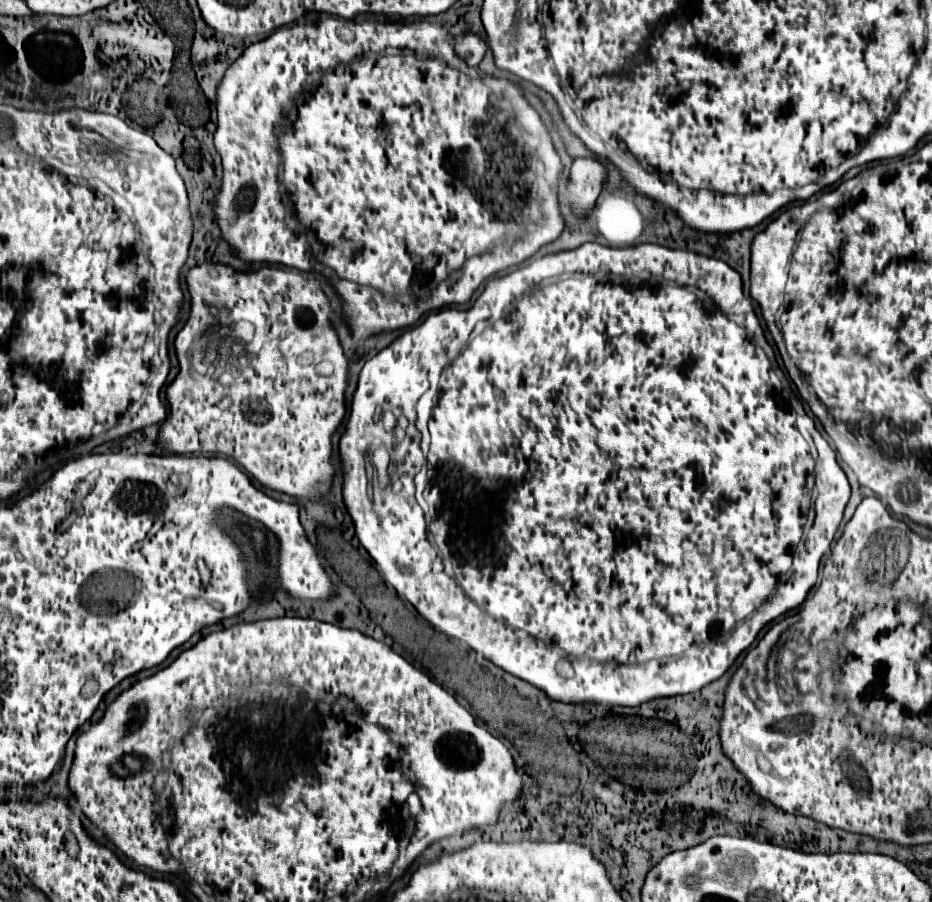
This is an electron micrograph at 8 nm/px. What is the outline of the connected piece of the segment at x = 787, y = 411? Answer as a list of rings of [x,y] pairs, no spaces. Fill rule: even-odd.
[[[583,244],[583,246],[579,246],[579,248],[575,248],[575,250],[569,250],[569,252],[559,252],[559,254],[553,254],[553,256],[551,256],[551,258],[541,258],[541,260],[535,260],[535,262],[533,262],[533,264],[529,264],[529,266],[523,266],[523,268],[519,268],[519,270],[517,270],[517,272],[511,272],[511,274],[507,274],[507,276],[505,276],[505,278],[496,278],[496,279],[491,279],[491,280],[489,280],[489,281],[488,281],[488,282],[487,282],[487,285],[486,285],[486,287],[485,287],[485,289],[484,289],[484,291],[483,291],[483,292],[482,292],[482,294],[481,294],[481,295],[480,295],[480,296],[479,296],[479,299],[477,299],[477,300],[476,300],[476,301],[475,301],[475,304],[473,304],[473,306],[471,306],[471,308],[469,308],[469,309],[468,309],[468,310],[465,310],[465,311],[461,311],[461,310],[441,310],[441,312],[433,312],[433,314],[429,314],[429,316],[427,316],[427,318],[425,318],[425,320],[423,320],[423,322],[421,322],[421,324],[419,324],[419,326],[413,326],[413,328],[409,328],[409,330],[407,330],[407,332],[405,332],[405,334],[401,334],[401,336],[399,336],[399,338],[397,338],[397,340],[395,340],[395,342],[393,342],[393,344],[389,344],[389,346],[387,346],[387,348],[385,348],[385,350],[381,350],[381,352],[379,352],[379,354],[375,354],[375,356],[373,356],[373,358],[371,358],[371,360],[367,360],[367,362],[365,362],[365,366],[363,366],[363,368],[361,368],[361,372],[359,372],[359,382],[357,382],[357,390],[355,390],[355,394],[353,394],[353,400],[351,400],[351,410],[349,410],[349,418],[347,418],[347,424],[345,424],[345,432],[343,432],[343,436],[341,436],[341,440],[339,440],[339,454],[341,454],[341,464],[343,464],[343,502],[345,502],[345,508],[347,508],[347,512],[349,512],[349,516],[351,516],[351,520],[353,520],[353,524],[355,524],[355,534],[357,534],[357,538],[359,538],[359,542],[361,542],[361,546],[363,546],[363,548],[365,548],[365,550],[367,550],[367,552],[369,552],[369,556],[371,556],[371,558],[373,558],[373,560],[375,560],[375,564],[377,564],[377,568],[381,568],[381,576],[383,576],[383,578],[385,578],[385,582],[387,582],[387,584],[391,584],[391,586],[393,586],[393,588],[395,588],[395,590],[397,590],[397,594],[399,594],[399,596],[405,596],[405,600],[409,600],[409,602],[411,602],[411,604],[413,604],[413,606],[415,606],[415,610],[417,610],[417,612],[419,612],[419,614],[421,614],[421,616],[423,616],[423,618],[425,618],[425,620],[427,620],[427,622],[429,622],[429,624],[431,624],[431,626],[433,626],[433,628],[435,628],[435,630],[439,630],[439,632],[443,632],[443,634],[447,634],[447,636],[449,636],[449,638],[457,638],[457,640],[461,640],[461,642],[463,642],[463,644],[467,644],[467,646],[469,646],[469,648],[473,648],[473,650],[475,650],[475,652],[477,652],[477,654],[481,654],[481,656],[483,656],[483,658],[487,658],[487,660],[491,660],[491,662],[493,662],[493,664],[497,664],[497,666],[499,666],[499,668],[503,668],[503,670],[505,670],[505,672],[509,672],[509,674],[513,674],[513,676],[517,676],[517,678],[521,678],[521,680],[525,680],[525,682],[529,682],[529,684],[533,684],[533,686],[537,686],[537,688],[541,688],[541,690],[543,690],[543,692],[545,692],[545,694],[547,694],[547,696],[549,696],[549,698],[553,698],[553,700],[561,700],[561,702],[599,702],[599,704],[617,704],[617,706],[639,706],[639,704],[643,704],[643,702],[649,702],[649,700],[653,700],[653,698],[663,698],[663,696],[677,696],[677,694],[689,694],[689,692],[697,692],[697,690],[701,690],[701,688],[703,688],[703,686],[707,686],[707,684],[711,684],[711,682],[715,682],[715,680],[719,680],[719,678],[721,678],[721,676],[723,676],[723,674],[725,674],[725,672],[727,672],[727,670],[729,670],[729,668],[731,668],[731,666],[733,666],[733,662],[735,662],[735,660],[737,660],[737,656],[739,656],[739,654],[741,654],[741,652],[743,652],[743,650],[747,650],[747,648],[749,648],[749,646],[751,646],[751,644],[753,644],[753,642],[755,642],[755,638],[757,638],[757,634],[759,634],[759,632],[761,632],[761,628],[763,628],[763,626],[765,626],[765,624],[769,624],[769,622],[773,622],[773,620],[775,620],[775,618],[779,618],[779,616],[781,616],[781,614],[785,614],[785,612],[789,612],[789,610],[793,610],[793,608],[797,608],[797,606],[799,606],[799,604],[801,604],[801,602],[803,602],[803,600],[805,600],[805,598],[807,598],[807,592],[809,592],[809,590],[811,590],[811,588],[813,588],[813,584],[815,584],[815,582],[817,582],[817,570],[819,570],[819,560],[821,560],[821,556],[823,556],[823,554],[825,554],[825,552],[829,552],[829,548],[831,548],[831,542],[833,542],[833,538],[835,538],[835,532],[837,532],[837,528],[839,528],[839,524],[841,524],[841,518],[843,518],[843,510],[845,510],[845,504],[847,504],[847,500],[849,500],[849,494],[851,494],[851,486],[849,486],[849,480],[847,480],[847,476],[845,476],[845,472],[843,472],[843,470],[841,470],[841,466],[839,466],[839,464],[837,464],[837,460],[835,460],[835,452],[833,452],[833,448],[831,448],[831,446],[829,446],[829,444],[827,444],[827,440],[825,440],[825,438],[823,438],[823,436],[821,436],[821,434],[819,434],[819,432],[817,432],[817,430],[815,430],[815,424],[814,424],[814,422],[813,422],[813,418],[811,418],[811,417],[810,417],[810,416],[809,416],[809,415],[808,415],[808,414],[807,414],[807,413],[806,413],[806,412],[805,412],[805,410],[804,410],[804,408],[803,408],[803,406],[802,406],[802,403],[801,403],[801,401],[800,401],[800,400],[799,400],[799,399],[798,399],[798,398],[797,398],[797,397],[796,397],[796,396],[792,396],[792,395],[793,395],[793,394],[791,394],[791,395],[788,395],[788,396],[783,396],[783,395],[782,395],[782,396],[781,396],[781,382],[779,382],[779,378],[777,378],[777,374],[775,374],[775,372],[773,372],[773,370],[771,370],[771,364],[772,364],[772,366],[773,366],[773,367],[775,367],[775,366],[777,366],[777,364],[776,364],[776,358],[775,358],[775,354],[774,354],[774,351],[773,351],[773,349],[772,349],[772,347],[771,347],[771,346],[770,346],[770,345],[769,345],[769,343],[768,343],[768,342],[767,342],[767,340],[766,340],[766,338],[765,338],[765,335],[764,335],[764,331],[763,331],[763,329],[762,329],[762,327],[761,327],[761,325],[760,325],[760,323],[759,323],[759,320],[758,320],[758,317],[757,317],[757,315],[756,315],[756,313],[755,313],[755,311],[754,311],[754,309],[753,309],[753,306],[752,306],[752,301],[751,301],[751,299],[750,299],[750,298],[747,298],[747,296],[745,296],[745,294],[743,294],[743,282],[741,282],[741,276],[739,276],[739,272],[735,272],[735,270],[733,270],[733,268],[731,268],[731,266],[727,266],[727,264],[725,264],[725,262],[721,262],[721,260],[720,260],[720,259],[717,259],[717,258],[713,258],[713,257],[709,257],[709,256],[703,256],[703,254],[699,254],[699,253],[696,253],[696,252],[693,252],[693,251],[689,251],[689,250],[671,250],[671,248],[665,248],[665,246],[657,246],[657,244],[639,244],[639,246],[633,246],[633,248],[607,248],[607,246],[599,246],[599,244]],[[565,272],[569,272],[569,274],[579,274],[579,276],[575,276],[575,278],[559,278],[559,276],[561,276],[561,274],[565,274]],[[695,290],[701,290],[701,292],[703,292],[703,298],[699,298],[699,296],[697,296],[697,294],[695,294]],[[403,410],[407,410],[407,420],[411,420],[411,422],[409,422],[409,425],[408,425],[408,427],[407,427],[407,429],[406,429],[406,436],[405,436],[405,438],[407,438],[407,436],[421,436],[421,438],[422,438],[422,434],[421,434],[421,433],[420,433],[420,431],[419,431],[419,430],[418,430],[418,429],[417,429],[417,428],[416,428],[416,421],[419,421],[419,420],[422,420],[422,419],[424,419],[424,420],[426,420],[426,421],[425,421],[425,422],[427,422],[427,421],[428,421],[428,422],[429,422],[429,420],[430,420],[430,419],[431,419],[431,422],[429,422],[429,432],[431,432],[431,450],[429,450],[429,456],[427,456],[427,460],[429,460],[429,472],[433,472],[433,486],[439,486],[439,488],[443,488],[443,490],[441,490],[441,492],[443,492],[443,494],[445,494],[445,498],[447,498],[447,504],[445,504],[445,508],[443,508],[443,510],[441,510],[441,514],[439,514],[439,516],[438,516],[438,515],[437,515],[437,508],[434,508],[434,509],[432,509],[432,512],[433,512],[433,514],[431,514],[431,511],[428,511],[428,512],[427,512],[427,513],[425,513],[425,512],[424,512],[424,511],[423,511],[423,510],[422,510],[422,508],[421,508],[421,507],[420,507],[420,506],[419,506],[419,504],[418,504],[418,503],[417,503],[417,501],[416,501],[416,499],[415,499],[415,483],[414,483],[414,478],[413,478],[413,476],[416,476],[416,474],[417,474],[417,473],[418,473],[418,472],[419,472],[419,471],[420,471],[420,470],[421,470],[421,468],[417,468],[417,466],[419,466],[419,464],[415,464],[415,460],[413,460],[413,458],[417,458],[417,456],[413,456],[413,454],[407,454],[407,464],[405,464],[405,466],[413,466],[413,468],[409,468],[409,470],[407,470],[407,476],[405,476],[405,478],[403,478],[403,488],[402,488],[402,490],[401,490],[401,491],[399,491],[399,492],[398,492],[398,493],[395,493],[395,492],[393,492],[393,490],[391,490],[391,488],[387,488],[387,490],[379,490],[379,487],[378,487],[378,478],[377,478],[377,473],[376,473],[376,471],[374,471],[374,474],[373,474],[373,477],[372,477],[372,478],[367,478],[367,460],[368,460],[368,461],[370,461],[370,462],[371,462],[371,458],[372,458],[372,455],[373,455],[373,450],[375,450],[375,448],[377,448],[377,446],[381,446],[381,444],[385,444],[385,430],[383,430],[383,429],[391,429],[391,421],[397,421],[397,419],[398,419],[398,418],[399,418],[399,416],[401,416],[401,412],[403,412]],[[781,446],[789,446],[789,448],[787,448],[787,452],[789,452],[789,454],[787,454],[787,452],[785,452],[785,454],[783,454],[783,462],[785,462],[785,464],[789,464],[789,466],[785,466],[785,468],[783,468],[783,466],[781,466]],[[807,510],[808,510],[808,511],[811,511],[811,513],[813,513],[813,514],[815,514],[815,515],[814,515],[814,516],[815,516],[815,518],[814,518],[814,523],[813,523],[813,524],[812,524],[812,526],[808,526],[808,525],[807,525],[807,527],[806,527],[806,526],[805,526],[805,520],[807,520],[807,518],[805,518],[805,516],[807,516]],[[797,550],[799,550],[799,562],[797,562],[797,566],[799,566],[799,570],[795,570],[795,568],[793,568],[793,570],[791,570],[791,566],[793,566],[793,556],[795,556],[795,554],[797,554]],[[563,666],[569,666],[569,668],[571,668],[571,672],[563,672]]]

